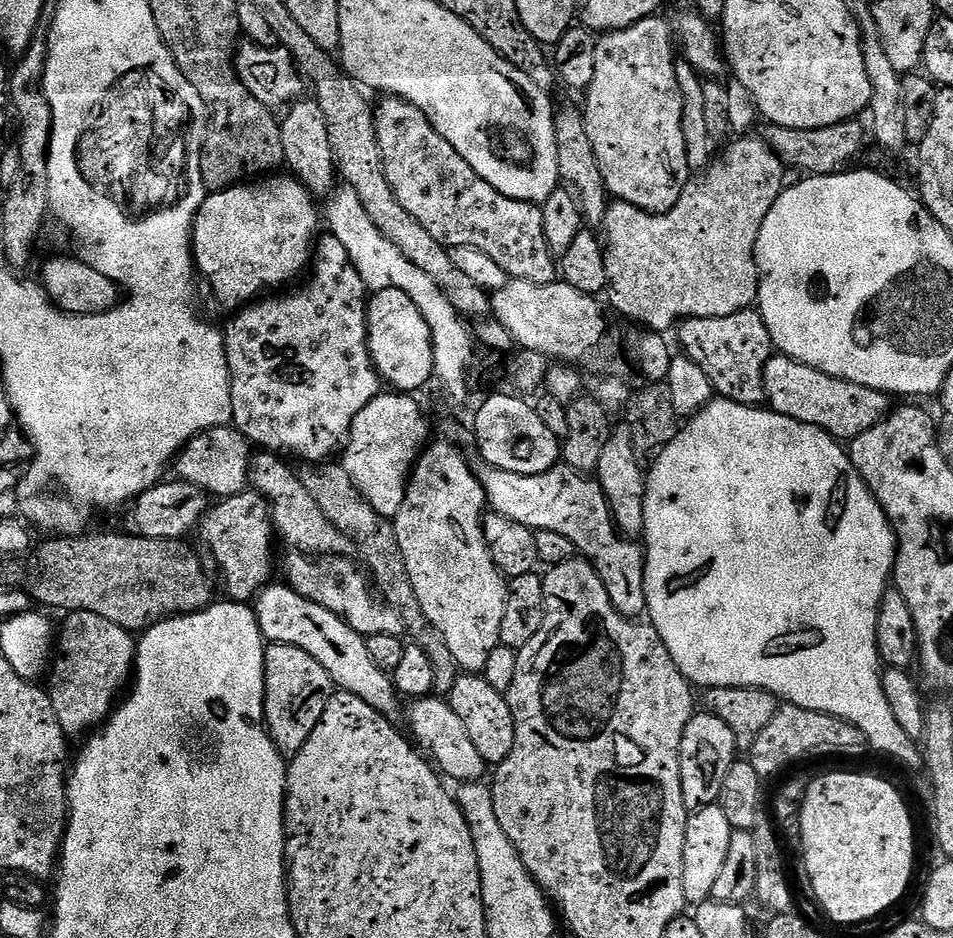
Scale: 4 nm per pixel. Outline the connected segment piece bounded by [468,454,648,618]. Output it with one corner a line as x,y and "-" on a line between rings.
479,454
469,455
468,465
480,479
488,508
495,515
505,516
533,530
570,538
577,553
591,564
598,578
602,578
602,586
606,586
606,594
610,594
610,602
618,614
640,618
647,613
643,547
637,541
625,540
621,536
612,521
612,511
604,492
591,475
557,466
542,474
519,476
487,464

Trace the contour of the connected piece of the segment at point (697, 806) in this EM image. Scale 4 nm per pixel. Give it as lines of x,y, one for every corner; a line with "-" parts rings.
707,710
697,711
686,726
686,734
682,734
680,751
682,798
686,802
689,813
702,810
719,801
722,782
726,782
726,774
730,774
730,766
737,758
738,749
730,726
726,726
722,718
712,715

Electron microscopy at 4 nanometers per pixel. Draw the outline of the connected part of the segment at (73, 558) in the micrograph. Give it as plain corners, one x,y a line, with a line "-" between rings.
108,532
105,536
84,534
79,538
48,538
40,549
37,547
23,561
25,590
38,603
45,604
40,605
45,609
61,608
64,614
98,614
98,618
107,618
114,622
114,626
122,626
122,630
133,634
143,634
146,629
154,627
159,620
167,620
169,616
200,612
213,603
212,580
203,562
187,548
187,543
129,536
120,532

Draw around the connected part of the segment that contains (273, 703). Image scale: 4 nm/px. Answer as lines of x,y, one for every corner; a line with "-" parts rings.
268,644
264,650
264,723
274,746
285,758
291,758
306,746
306,738
314,734
314,726
320,724
322,714
334,695
334,685
330,674
322,670
319,662
314,662
306,650
293,644

